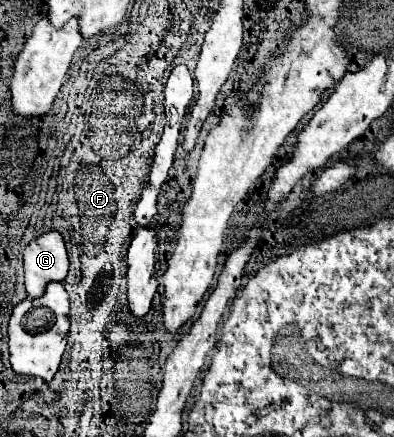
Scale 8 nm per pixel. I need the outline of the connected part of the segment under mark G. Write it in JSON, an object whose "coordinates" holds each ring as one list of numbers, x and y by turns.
{"coordinates":[[49,231,33,239,23,253,25,289,29,297,41,297,47,283,63,281,69,269,69,257,61,233]]}

